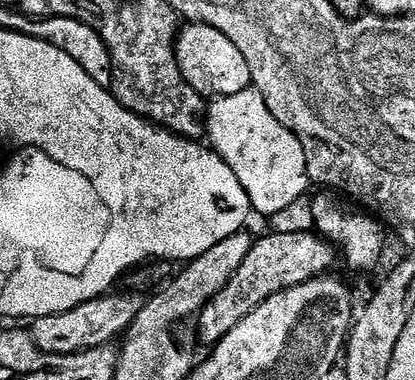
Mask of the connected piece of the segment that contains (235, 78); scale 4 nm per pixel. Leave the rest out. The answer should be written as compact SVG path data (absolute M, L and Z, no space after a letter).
M199 21L184 24L175 38L175 58L177 67L183 78L205 99L237 95L241 91L252 88L249 75L249 63L245 63L245 55L233 47L233 39L229 39L217 27L202 25Z

